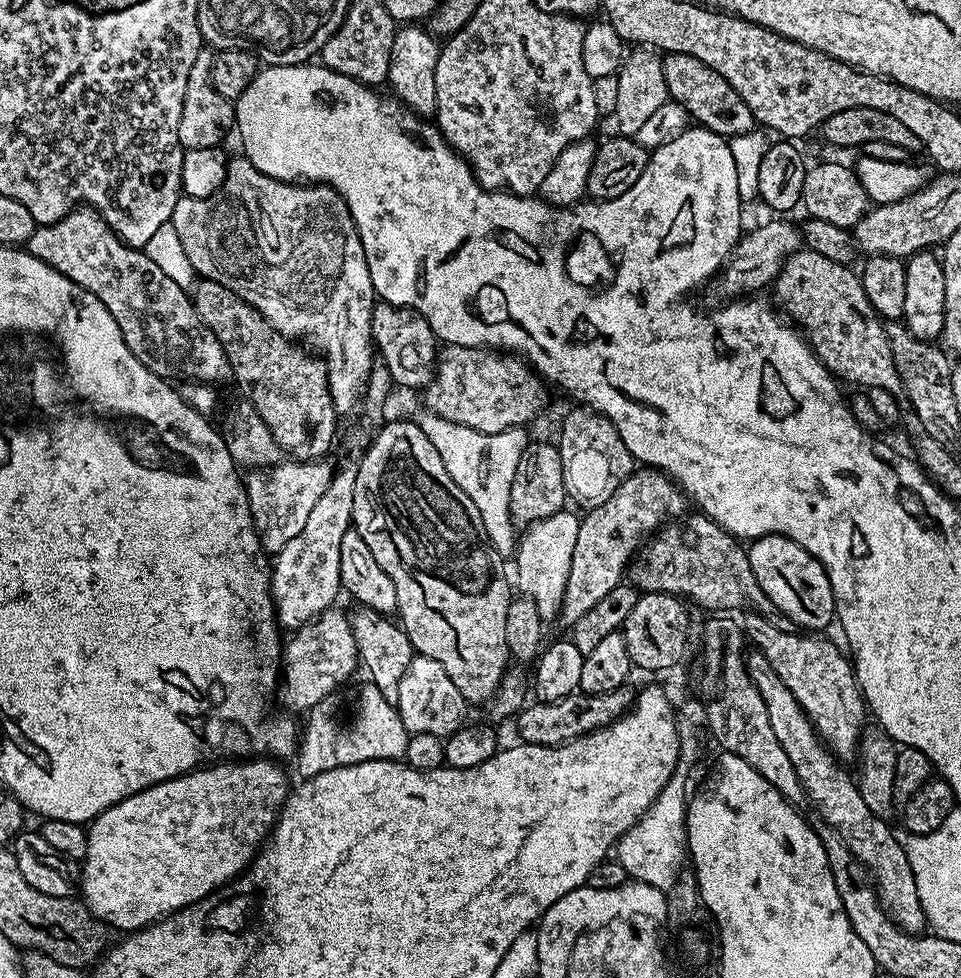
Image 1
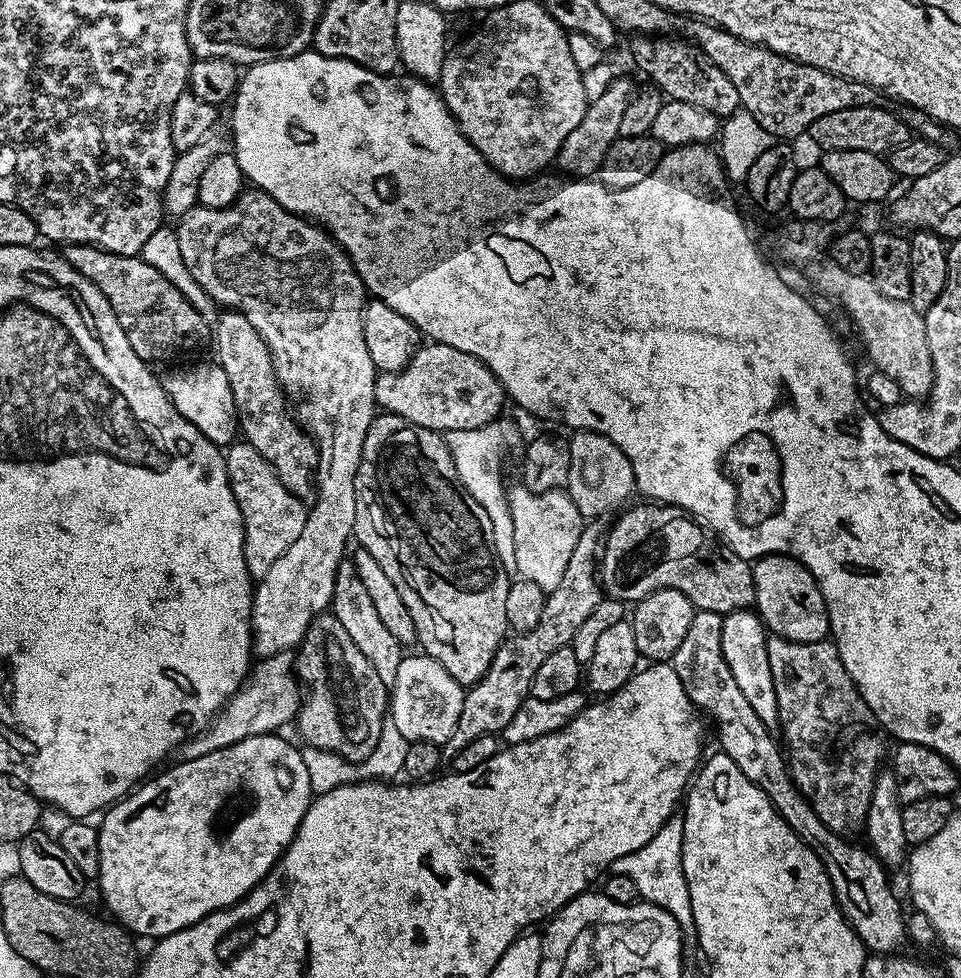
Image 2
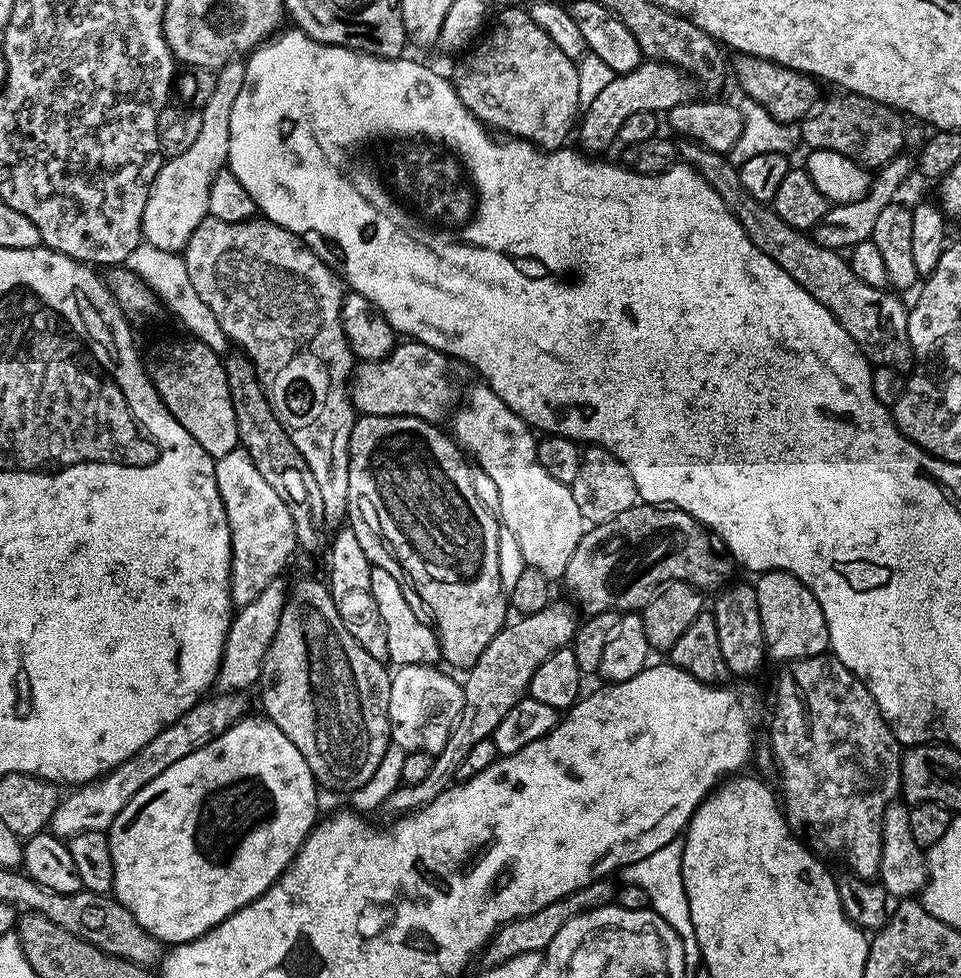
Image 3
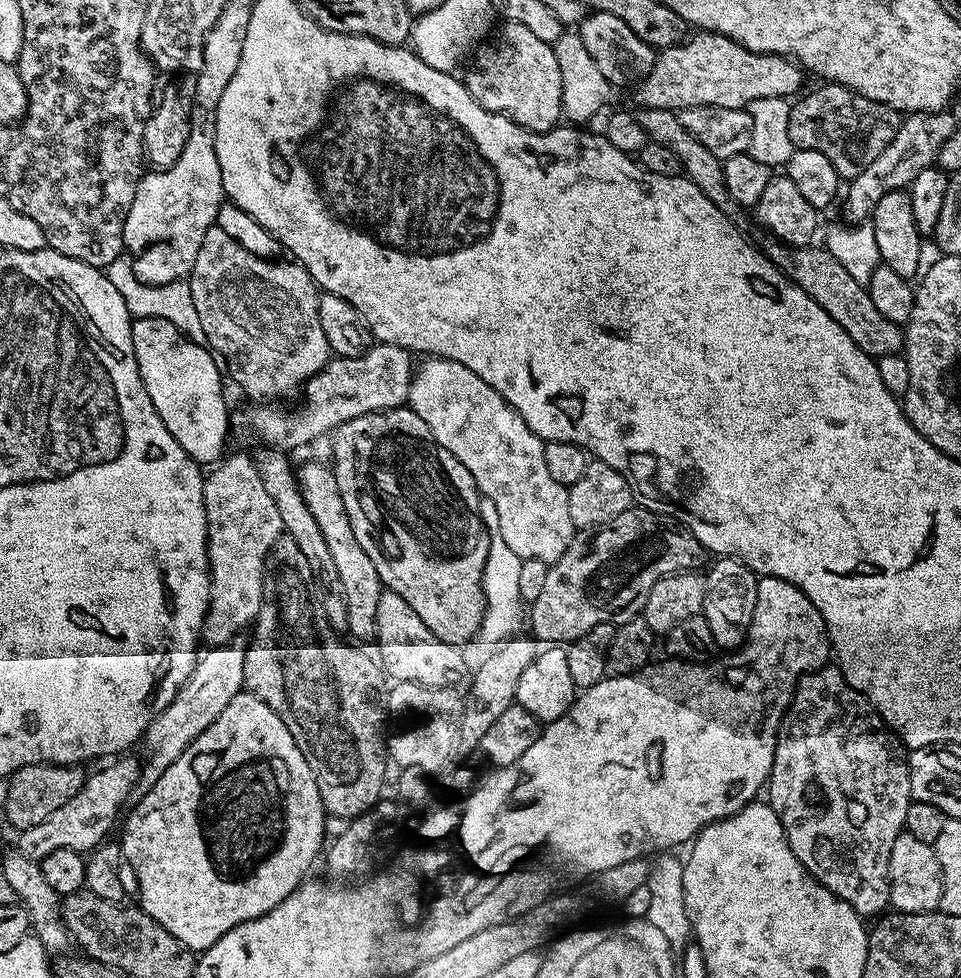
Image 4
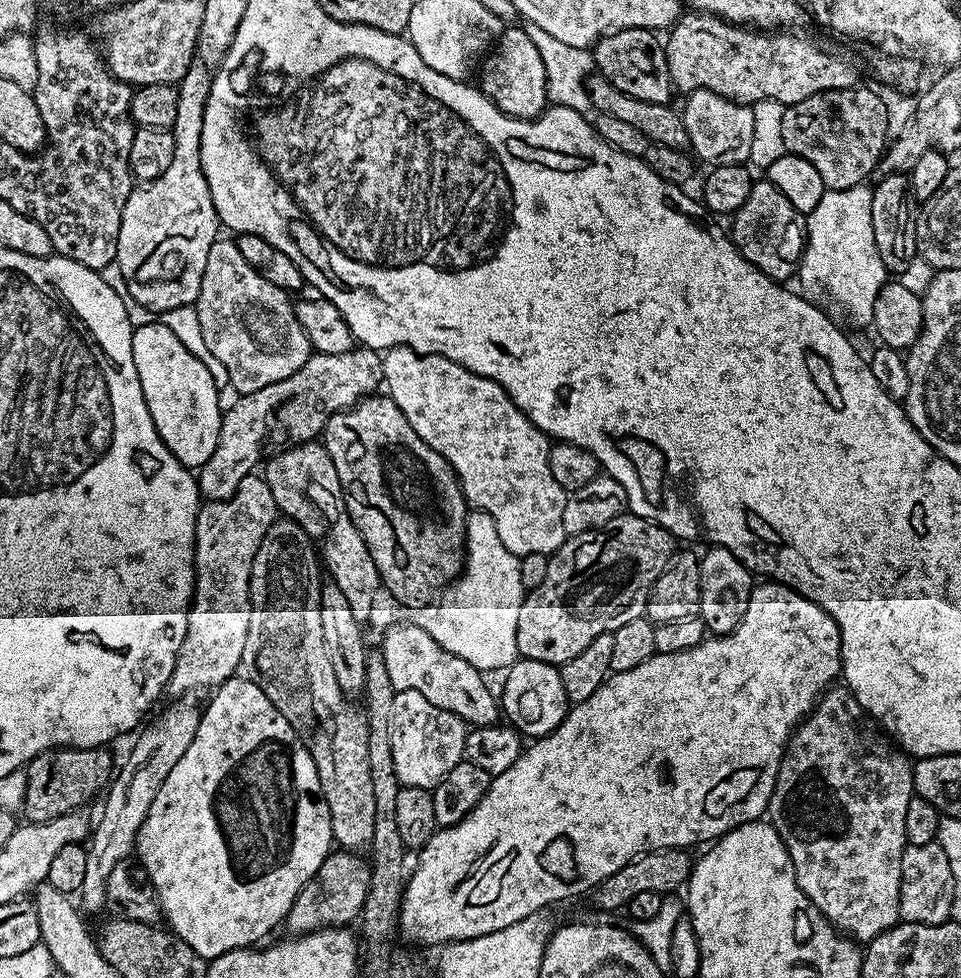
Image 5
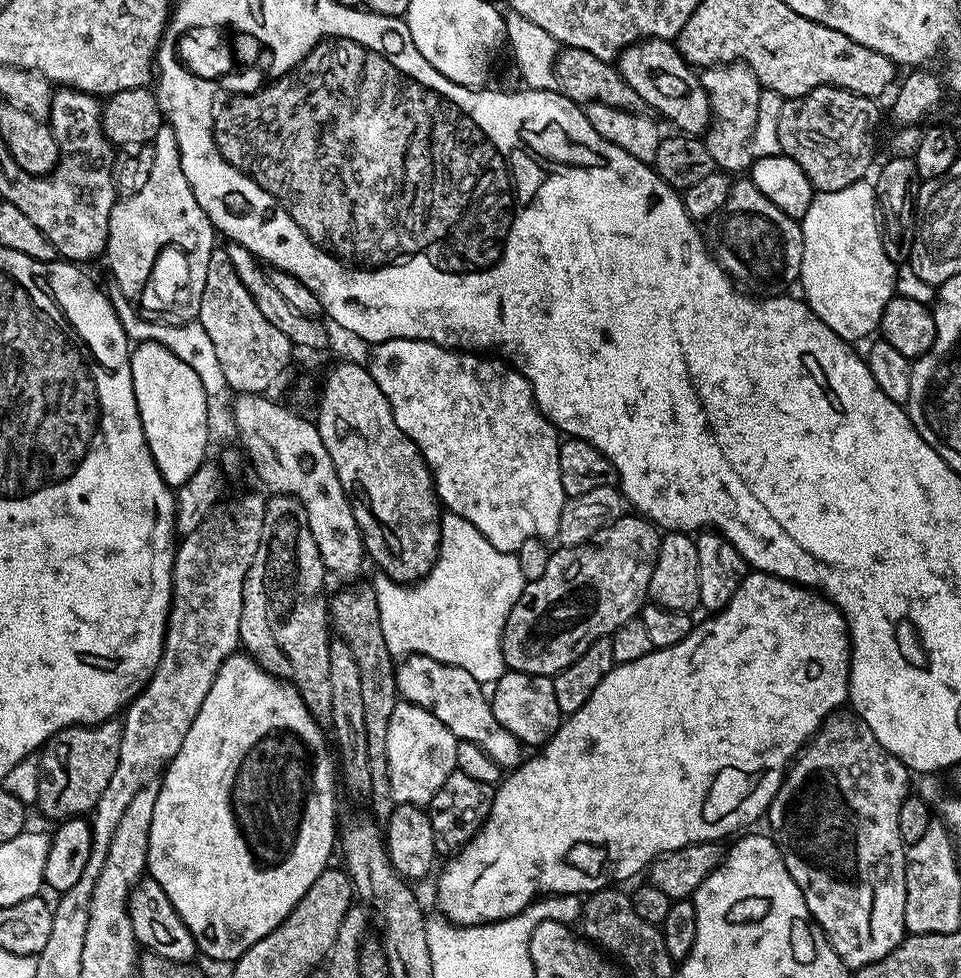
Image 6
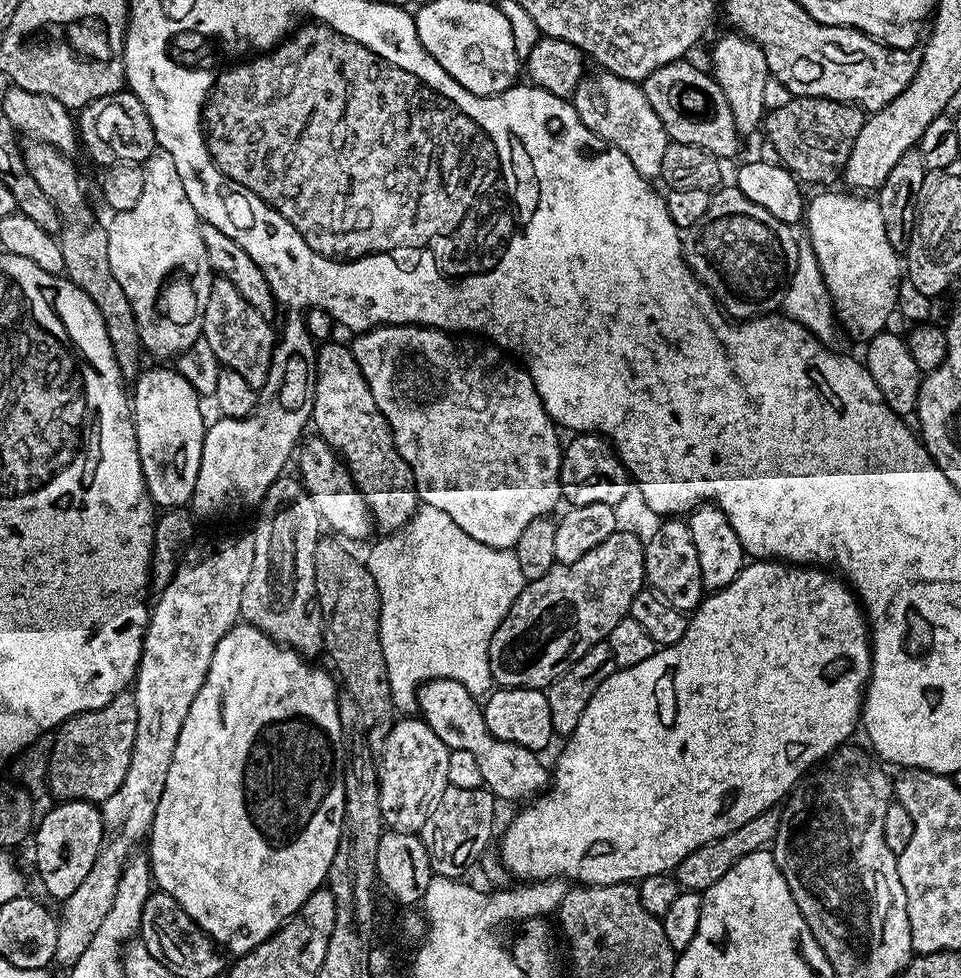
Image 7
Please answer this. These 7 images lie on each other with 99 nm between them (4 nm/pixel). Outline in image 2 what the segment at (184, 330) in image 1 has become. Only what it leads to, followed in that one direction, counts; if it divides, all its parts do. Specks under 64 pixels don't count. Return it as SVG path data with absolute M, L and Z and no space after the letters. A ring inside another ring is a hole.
M69 244L63 249L62 255L70 266L74 266L74 270L78 270L78 274L82 274L82 278L94 282L94 286L102 290L106 302L110 302L118 318L118 326L126 330L126 339L129 340L130 346L134 346L134 354L138 354L138 358L146 362L168 360L171 356L178 355L179 352L192 352L195 348L202 347L207 340L209 343L209 321L204 320L202 314L194 310L192 303L165 276L158 274L154 266L147 264L140 256L114 254L95 248L92 244Z

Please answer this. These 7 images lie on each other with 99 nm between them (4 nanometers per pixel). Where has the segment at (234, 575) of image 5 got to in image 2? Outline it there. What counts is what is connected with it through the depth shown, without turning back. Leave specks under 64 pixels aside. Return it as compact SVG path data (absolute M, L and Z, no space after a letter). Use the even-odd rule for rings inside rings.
M236 442L227 449L224 461L228 471L230 490L238 502L238 510L242 510L244 523L244 557L248 573L253 581L258 582L290 550L290 542L302 534L302 526L308 517L305 501L297 498L286 486L282 486L276 477L276 471L247 442Z

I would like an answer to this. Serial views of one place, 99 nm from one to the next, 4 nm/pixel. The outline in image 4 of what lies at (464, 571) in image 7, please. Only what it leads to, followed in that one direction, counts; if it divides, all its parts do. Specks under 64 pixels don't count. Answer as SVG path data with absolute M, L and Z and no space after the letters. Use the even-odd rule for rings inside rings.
M481 499L480 517L490 538L490 554L484 567L484 621L478 636L488 646L496 646L505 640L511 640L521 631L520 607L522 601L518 594L518 573L522 571L521 559L510 546L506 546L506 538L502 538L502 526L498 526L498 510L494 510L494 502Z

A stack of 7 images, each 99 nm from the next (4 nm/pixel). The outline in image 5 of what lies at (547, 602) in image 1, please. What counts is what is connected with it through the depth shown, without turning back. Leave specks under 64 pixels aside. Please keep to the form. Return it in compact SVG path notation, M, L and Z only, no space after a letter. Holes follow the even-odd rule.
M389 348L383 353L382 359L384 362L382 384L387 395L391 396L392 401L398 406L398 410L402 410L402 414L406 414L406 422L410 422L410 426L414 426L414 434L418 434L418 438L422 438L422 442L426 442L426 446L438 450L438 454L442 454L442 458L446 458L446 462L452 467L452 473L456 476L456 482L460 486L460 495L468 501L473 509L490 514L490 518L494 518L494 526L498 526L498 538L502 538L502 546L506 546L506 550L510 550L518 557L526 554L542 554L549 557L553 552L558 551L566 539L566 533L562 526L562 510L566 506L569 493L564 492L562 486L558 486L558 482L554 482L554 474L550 474L549 437L545 436L542 430L538 430L534 426L534 422L530 422L530 418L526 418L526 414L522 414L522 410L518 410L518 406L509 398L506 390L502 390L500 383L497 380L474 374L470 370L458 366L458 362L450 362L441 356L423 356L409 348Z

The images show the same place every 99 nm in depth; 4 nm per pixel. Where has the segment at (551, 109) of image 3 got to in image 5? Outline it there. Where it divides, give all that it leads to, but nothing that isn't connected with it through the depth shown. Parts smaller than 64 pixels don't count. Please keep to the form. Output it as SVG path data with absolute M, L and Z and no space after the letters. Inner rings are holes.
M508 26L501 31L494 47L483 57L478 87L506 116L533 120L550 104L546 90L546 66L542 66L542 56L534 42L530 42L527 31L523 27L512 27L516 26Z

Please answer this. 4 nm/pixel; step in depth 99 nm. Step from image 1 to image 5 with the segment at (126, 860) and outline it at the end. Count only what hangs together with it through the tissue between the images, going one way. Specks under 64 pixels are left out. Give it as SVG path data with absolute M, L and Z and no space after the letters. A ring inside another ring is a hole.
M243 675L231 676L225 684L215 689L213 696L216 697L209 702L208 709L205 707L200 713L200 725L196 728L194 742L190 742L186 754L178 758L178 766L174 766L174 770L166 774L166 782L162 782L154 798L154 806L150 806L150 814L146 814L146 822L142 822L142 830L138 830L135 850L139 867L147 876L149 884L154 886L156 897L160 900L160 911L167 927L182 942L186 942L186 946L193 948L203 960L209 962L230 950L259 945L263 941L260 939L271 928L276 928L279 924L281 927L302 886L306 886L306 882L314 878L318 866L322 866L322 862L334 848L330 810L318 782L318 770L314 766L310 750L300 741L300 735L296 733L294 726L290 726L290 722L286 722L286 718L278 714L274 702L270 702L270 698L262 694L259 686Z

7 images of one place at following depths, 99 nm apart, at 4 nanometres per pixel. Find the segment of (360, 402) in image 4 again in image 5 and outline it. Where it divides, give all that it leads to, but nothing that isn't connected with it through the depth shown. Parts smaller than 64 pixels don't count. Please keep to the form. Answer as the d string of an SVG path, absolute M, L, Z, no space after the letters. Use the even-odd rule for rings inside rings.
M356 346L346 354L316 352L308 357L302 367L294 370L290 378L282 378L282 382L270 382L270 386L262 386L262 390L237 395L237 400L229 408L227 405L226 411L220 417L218 446L214 446L214 454L210 454L207 462L198 469L201 497L205 501L230 498L234 490L238 490L238 482L253 475L255 468L252 467L261 463L260 451L264 448L264 439L268 439L272 444L280 444L276 446L284 446L289 442L306 444L315 441L335 412L346 412L359 404L364 397L373 395L381 387L383 379L384 362L381 353L375 348Z

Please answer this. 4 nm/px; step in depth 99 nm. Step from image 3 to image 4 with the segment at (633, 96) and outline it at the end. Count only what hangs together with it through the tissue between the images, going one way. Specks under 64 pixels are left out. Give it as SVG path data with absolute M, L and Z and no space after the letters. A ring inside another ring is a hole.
M700 30L689 35L683 42L675 44L673 48L663 49L657 55L656 64L650 70L648 77L635 85L634 92L636 92L637 105L640 108L670 110L677 114L690 106L747 109L748 104L758 98L795 97L801 91L800 83L804 79L806 76L800 65L787 56L751 52L722 34Z

